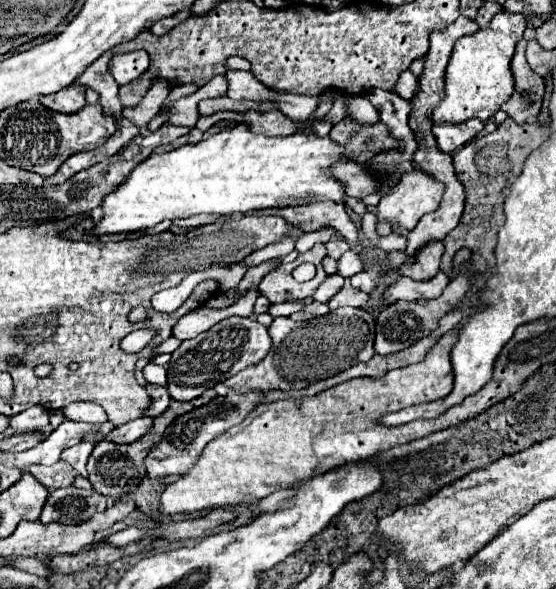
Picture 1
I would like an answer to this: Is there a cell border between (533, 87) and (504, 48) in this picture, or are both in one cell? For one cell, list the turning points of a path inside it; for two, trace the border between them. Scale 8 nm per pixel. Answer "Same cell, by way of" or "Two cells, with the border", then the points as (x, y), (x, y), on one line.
Two cells, with the border (501, 109), (514, 93), (515, 82), (511, 71), (511, 61), (515, 54), (516, 44), (523, 39)

